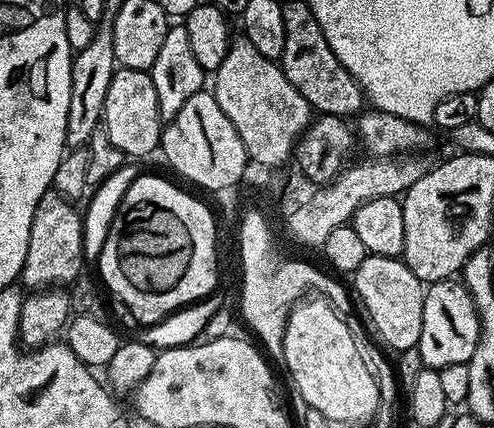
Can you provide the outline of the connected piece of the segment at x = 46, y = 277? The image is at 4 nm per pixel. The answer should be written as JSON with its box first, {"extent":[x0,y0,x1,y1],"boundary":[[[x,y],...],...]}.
{"extent":[21,190,84,290],"boundary":[[[48,190],[37,202],[33,222],[29,226],[29,246],[25,250],[25,262],[21,273],[22,283],[27,283],[28,289],[42,290],[50,289],[52,286],[67,286],[84,271],[83,216],[79,212],[75,213],[75,207],[74,203],[68,202],[54,190]]]}

